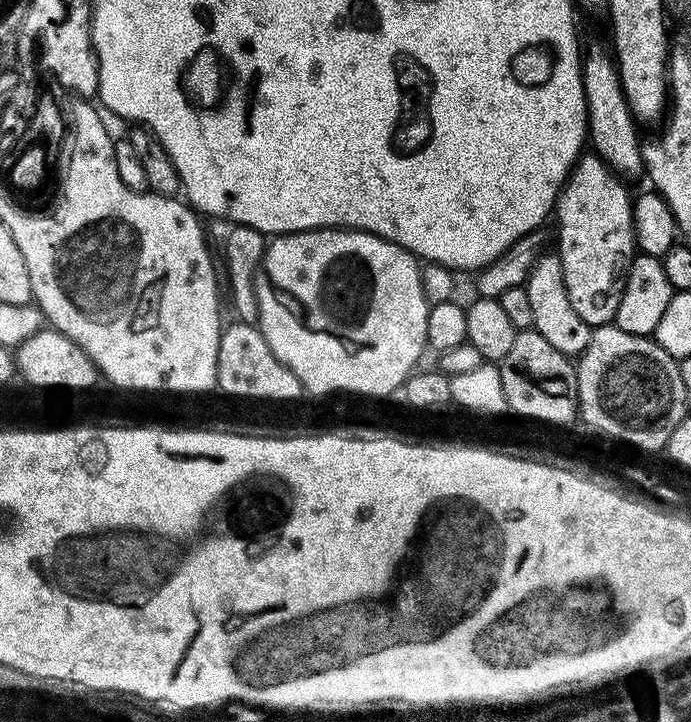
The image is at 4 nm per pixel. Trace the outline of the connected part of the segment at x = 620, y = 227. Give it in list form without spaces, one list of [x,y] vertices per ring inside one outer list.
[[[581,155],[576,161],[576,167],[568,173],[568,180],[560,189],[554,209],[554,232],[558,237],[558,244],[560,240],[558,255],[562,262],[562,274],[566,278],[566,294],[570,294],[570,306],[574,306],[582,322],[593,326],[615,321],[618,302],[622,302],[622,290],[626,286],[628,267],[632,264],[632,257],[638,252],[636,231],[632,221],[634,196],[633,193],[628,193],[628,188],[624,184],[627,183],[617,176],[600,156]]]

